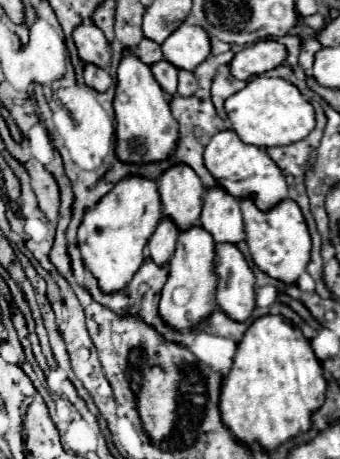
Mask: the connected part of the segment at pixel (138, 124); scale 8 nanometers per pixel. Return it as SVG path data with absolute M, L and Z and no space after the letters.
M125 47L117 69L115 91L115 119L117 119L117 157L133 163L149 163L165 159L177 141L177 121L169 111L169 99L155 81L149 65L137 59L131 47Z

